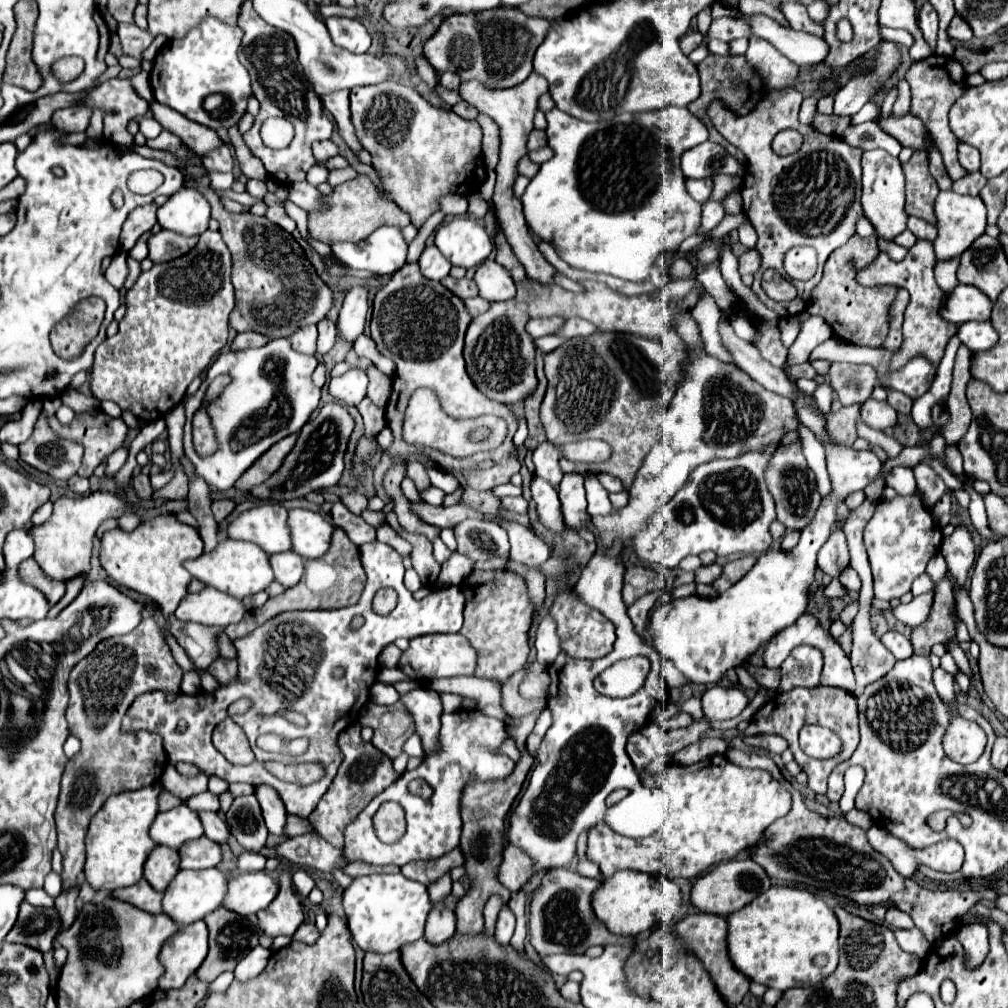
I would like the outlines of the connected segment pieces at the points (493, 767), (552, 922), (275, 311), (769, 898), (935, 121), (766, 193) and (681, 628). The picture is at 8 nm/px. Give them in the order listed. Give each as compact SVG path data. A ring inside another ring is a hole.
M479 710L471 712L451 712L441 716L441 732L439 732L439 750L433 754L427 754L423 764L415 770L405 770L387 790L383 790L379 796L375 796L367 807L357 816L355 822L351 822L345 830L345 848L343 856L347 862L365 862L365 864L375 864L375 866L405 866L409 862L417 860L437 860L443 854L451 852L455 846L459 845L461 836L461 792L465 784L471 780L479 782L491 782L491 780L503 780L507 778L515 762L507 754L491 754L491 748L499 748L507 738L507 728L505 722L493 716L485 716ZM413 778L423 778L431 788L433 796L429 802L425 802L419 796L413 796L407 792L407 784ZM383 802L399 802L405 810L407 818L407 832L397 844L383 844L375 830L373 830L373 814L377 812L379 804Z
M553 868L543 876L541 886L533 892L533 900L529 904L529 942L539 954L583 954L595 944L635 944L635 938L611 934L593 914L591 894L597 886L599 880L585 878L571 868Z
M135 146L135 152L145 158L161 160L169 166L185 166L193 176L197 190L211 204L211 218L219 222L219 232L223 234L223 240L229 246L233 258L231 280L235 286L235 308L229 316L231 328L235 328L237 332L259 332L271 340L289 338L299 326L317 324L329 312L329 308L333 306L333 292L317 276L303 248L289 232L269 222L265 216L253 216L251 212L227 212L221 206L219 196L209 190L209 178L203 174L203 168L191 166L183 160L177 160L169 152L151 150L147 146Z
M771 886L749 906L727 916L727 952L735 970L767 988L789 990L825 980L839 960L839 922L833 910L807 890Z
M929 56L921 62L915 62L911 64L911 68L907 70L905 74L909 86L911 86L911 112L915 116L919 116L927 128L927 132L935 138L937 142L937 148L939 152L943 154L943 160L945 160L945 168L951 176L951 180L959 180L967 174L967 170L959 164L957 160L957 136L951 132L949 128L949 120L947 120L947 114L953 106L953 102L965 92L965 74L963 74L963 68L959 62L955 62L953 58L949 56Z
M769 90L765 98L753 108L747 116L737 118L727 110L721 110L717 102L709 108L709 116L719 130L719 134L737 146L747 158L747 174L743 178L743 202L745 214L753 222L757 230L757 250L763 258L761 268L755 272L755 282L751 290L759 296L759 300L775 310L781 318L789 318L801 314L807 308L811 298L811 290L821 280L821 268L829 254L843 246L855 234L855 222L863 216L861 208L861 154L863 150L849 146L839 136L827 136L813 130L813 126L805 126L799 122L799 106L801 92ZM785 128L795 128L803 134L803 146L797 154L777 156L771 150L771 142L777 132ZM789 246L813 246L819 254L819 270L807 282L791 282L797 288L797 298L793 302L775 304L765 292L761 292L761 276L767 268L783 274L783 256Z
M823 442L823 446L827 452L827 470L833 492L821 500L811 524L803 528L801 540L791 552L769 550L761 554L753 570L717 598L703 600L693 594L669 600L655 608L653 620L649 620L647 626L653 636L653 644L663 654L663 660L673 662L689 682L717 684L727 670L743 664L777 632L795 624L805 612L809 584L817 570L817 552L831 534L838 504L850 493L863 490L869 482L879 478L879 470L883 470L883 462L873 452L857 452L847 446L833 446L833 442Z

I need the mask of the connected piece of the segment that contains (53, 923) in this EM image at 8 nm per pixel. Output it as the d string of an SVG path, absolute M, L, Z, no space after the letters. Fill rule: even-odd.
M23 902L19 918L5 940L27 944L41 952L47 952L53 946L59 928L61 928L59 914L53 908L35 908L29 902Z

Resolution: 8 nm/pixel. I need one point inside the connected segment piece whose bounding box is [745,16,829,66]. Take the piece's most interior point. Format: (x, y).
(804, 49)

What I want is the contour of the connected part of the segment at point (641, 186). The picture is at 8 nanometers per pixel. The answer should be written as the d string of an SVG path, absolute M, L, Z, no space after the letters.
M557 108L549 110L545 116L549 122L547 138L553 158L541 164L521 196L527 226L543 242L553 244L557 254L575 268L633 282L651 278L659 288L663 276L655 266L657 256L665 250L677 250L685 238L695 234L701 220L701 204L685 190L679 158L685 150L709 138L705 124L687 108L663 108L641 114L625 112L605 122L583 122Z

